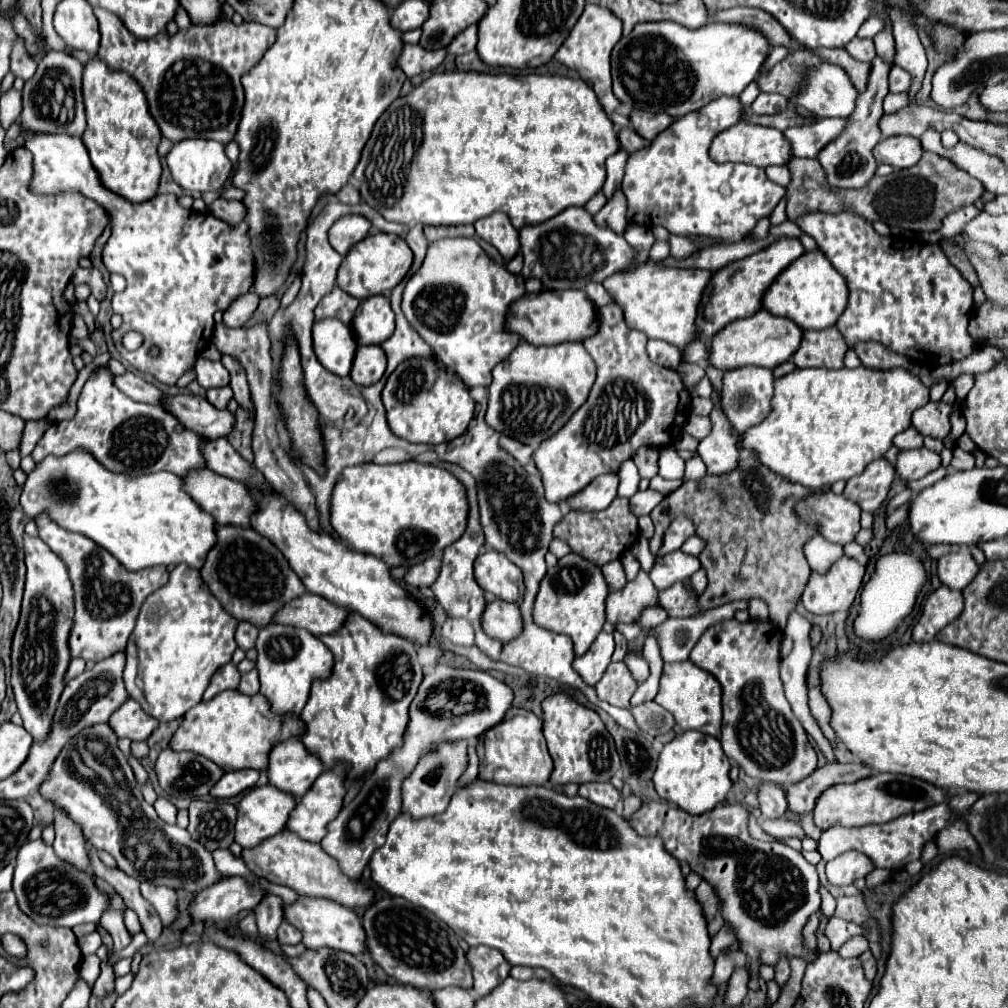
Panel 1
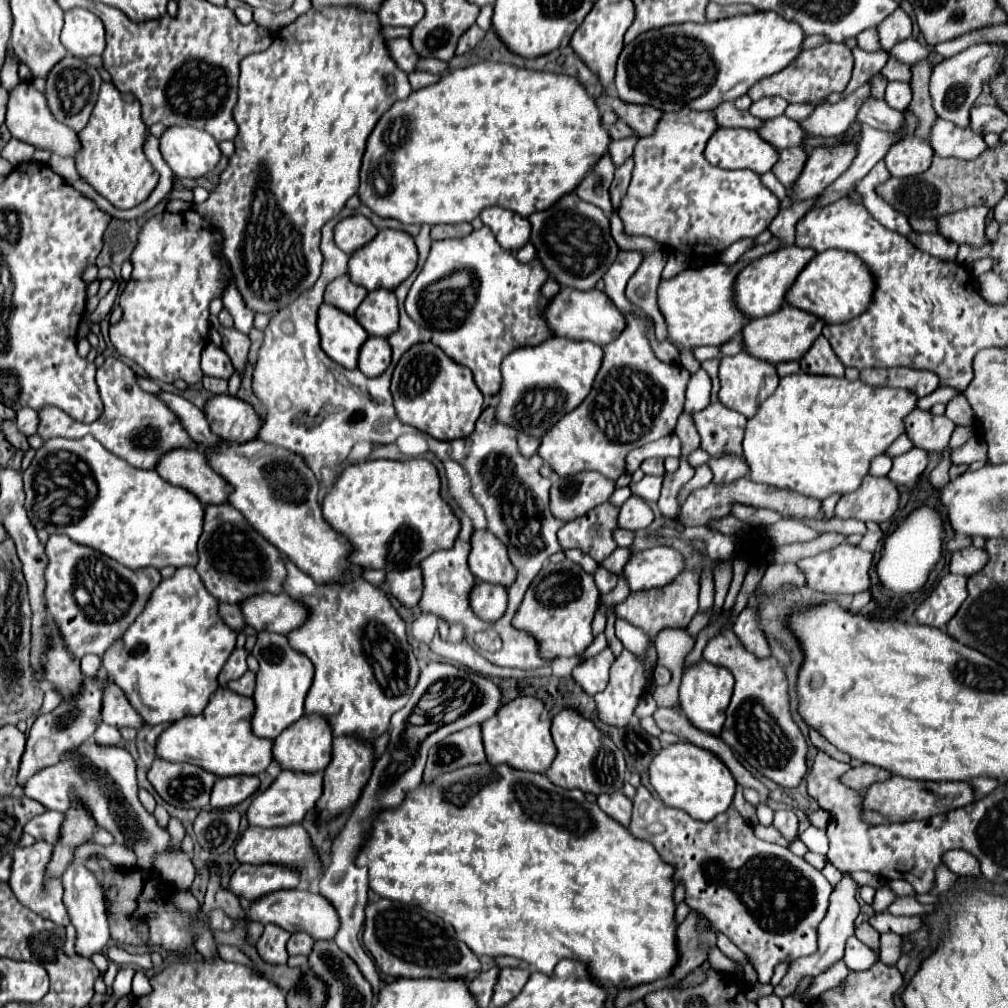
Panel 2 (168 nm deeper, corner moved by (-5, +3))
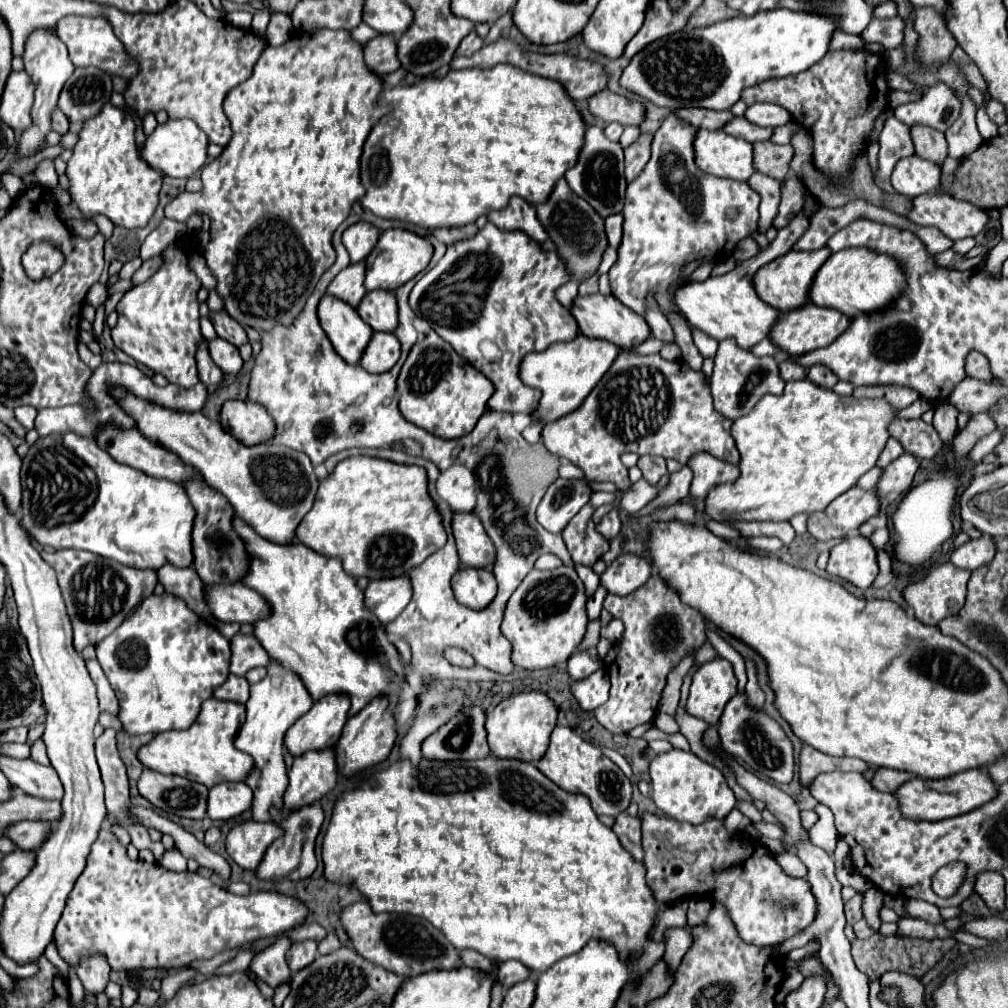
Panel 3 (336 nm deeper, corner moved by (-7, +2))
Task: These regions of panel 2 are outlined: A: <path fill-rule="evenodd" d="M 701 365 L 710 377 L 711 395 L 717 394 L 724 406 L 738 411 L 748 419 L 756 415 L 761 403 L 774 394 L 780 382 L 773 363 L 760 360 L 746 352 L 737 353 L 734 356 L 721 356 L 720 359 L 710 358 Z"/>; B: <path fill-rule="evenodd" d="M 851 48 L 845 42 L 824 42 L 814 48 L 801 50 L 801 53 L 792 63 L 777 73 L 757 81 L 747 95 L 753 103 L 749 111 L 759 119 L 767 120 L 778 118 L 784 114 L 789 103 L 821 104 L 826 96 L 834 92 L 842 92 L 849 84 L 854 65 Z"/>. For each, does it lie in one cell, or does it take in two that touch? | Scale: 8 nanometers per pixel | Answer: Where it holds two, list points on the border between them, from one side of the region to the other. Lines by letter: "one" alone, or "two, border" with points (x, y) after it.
A: two, border (719, 359), (718, 379), (720, 386), (718, 393)
B: two, border (753, 101), (761, 96), (777, 94), (788, 103)

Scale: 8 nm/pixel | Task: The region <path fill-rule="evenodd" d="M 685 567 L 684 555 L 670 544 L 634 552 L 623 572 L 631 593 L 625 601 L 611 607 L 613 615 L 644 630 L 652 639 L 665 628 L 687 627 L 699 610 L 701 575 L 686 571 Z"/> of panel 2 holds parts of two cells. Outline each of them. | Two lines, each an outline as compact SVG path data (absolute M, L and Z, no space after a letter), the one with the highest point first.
M670 544L634 552L624 567L623 578L631 591L664 587L685 571L684 555Z
M685 570L664 587L631 591L627 599L613 605L611 611L615 617L625 619L639 630L647 632L652 639L665 628L687 627L699 610L700 578L701 575L696 571Z

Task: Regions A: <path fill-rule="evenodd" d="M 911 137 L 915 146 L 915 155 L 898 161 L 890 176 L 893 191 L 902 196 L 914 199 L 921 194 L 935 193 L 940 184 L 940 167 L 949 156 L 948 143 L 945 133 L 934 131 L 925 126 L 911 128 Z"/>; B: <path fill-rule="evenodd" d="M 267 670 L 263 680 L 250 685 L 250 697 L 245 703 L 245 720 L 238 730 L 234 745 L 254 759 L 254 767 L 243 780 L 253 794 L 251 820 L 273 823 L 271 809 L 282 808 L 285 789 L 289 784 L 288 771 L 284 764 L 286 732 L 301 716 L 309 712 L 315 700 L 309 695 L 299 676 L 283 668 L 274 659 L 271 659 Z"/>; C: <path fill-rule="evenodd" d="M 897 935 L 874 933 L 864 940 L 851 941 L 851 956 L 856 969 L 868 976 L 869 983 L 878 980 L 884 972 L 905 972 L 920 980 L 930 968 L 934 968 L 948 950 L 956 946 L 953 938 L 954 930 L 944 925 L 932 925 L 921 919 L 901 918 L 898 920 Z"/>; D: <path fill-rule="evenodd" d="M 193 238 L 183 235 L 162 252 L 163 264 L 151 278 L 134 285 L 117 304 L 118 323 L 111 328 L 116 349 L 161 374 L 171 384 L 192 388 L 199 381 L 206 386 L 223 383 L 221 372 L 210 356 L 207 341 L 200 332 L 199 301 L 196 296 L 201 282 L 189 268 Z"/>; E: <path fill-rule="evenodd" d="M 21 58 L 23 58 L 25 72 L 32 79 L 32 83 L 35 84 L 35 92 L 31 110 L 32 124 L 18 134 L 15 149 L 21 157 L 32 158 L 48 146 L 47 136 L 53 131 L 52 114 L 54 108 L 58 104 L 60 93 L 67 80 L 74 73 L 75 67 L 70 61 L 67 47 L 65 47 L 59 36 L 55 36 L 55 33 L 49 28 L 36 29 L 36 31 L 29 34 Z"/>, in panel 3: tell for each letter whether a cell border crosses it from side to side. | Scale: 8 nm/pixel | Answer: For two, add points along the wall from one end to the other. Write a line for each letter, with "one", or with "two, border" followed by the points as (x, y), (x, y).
A: two, border (915, 155), (917, 154), (924, 159), (932, 161), (939, 167)
B: one
C: two, border (897, 935), (924, 938), (952, 937)
D: two, border (203, 339), (197, 344), (194, 356), (199, 380)
E: one

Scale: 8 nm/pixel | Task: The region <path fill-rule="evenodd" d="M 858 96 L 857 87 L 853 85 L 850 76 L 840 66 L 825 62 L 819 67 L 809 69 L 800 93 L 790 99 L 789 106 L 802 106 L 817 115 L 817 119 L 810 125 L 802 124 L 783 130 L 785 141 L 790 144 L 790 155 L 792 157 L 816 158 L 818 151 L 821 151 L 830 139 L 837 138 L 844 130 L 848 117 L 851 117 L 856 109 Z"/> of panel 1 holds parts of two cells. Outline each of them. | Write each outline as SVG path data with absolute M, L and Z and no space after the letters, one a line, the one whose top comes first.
M823 63L808 70L800 93L790 99L789 106L802 106L817 118L851 117L859 96L852 79L840 66Z
M817 118L813 124L802 124L783 130L785 141L790 144L790 155L792 157L816 158L818 151L829 143L830 139L837 138L844 130L848 119L846 118Z

